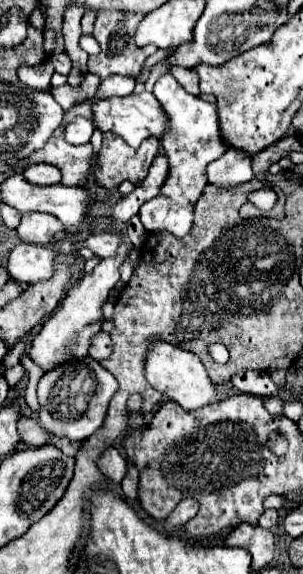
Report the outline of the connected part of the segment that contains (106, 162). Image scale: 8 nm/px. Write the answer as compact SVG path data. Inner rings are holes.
M106 133L94 169L94 183L110 193L118 189L122 181L140 183L146 177L152 159L158 155L160 145L160 140L151 136L142 141L138 149L132 149L114 133Z

